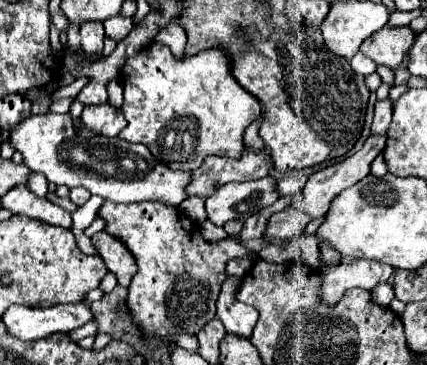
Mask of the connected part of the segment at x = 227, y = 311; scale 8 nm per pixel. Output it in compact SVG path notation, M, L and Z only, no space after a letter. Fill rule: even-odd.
M228 277L228 281L222 285L222 293L218 297L218 317L226 327L226 333L250 339L252 329L258 321L258 313L254 307L248 307L240 301L236 301L236 285L240 283L240 277Z

